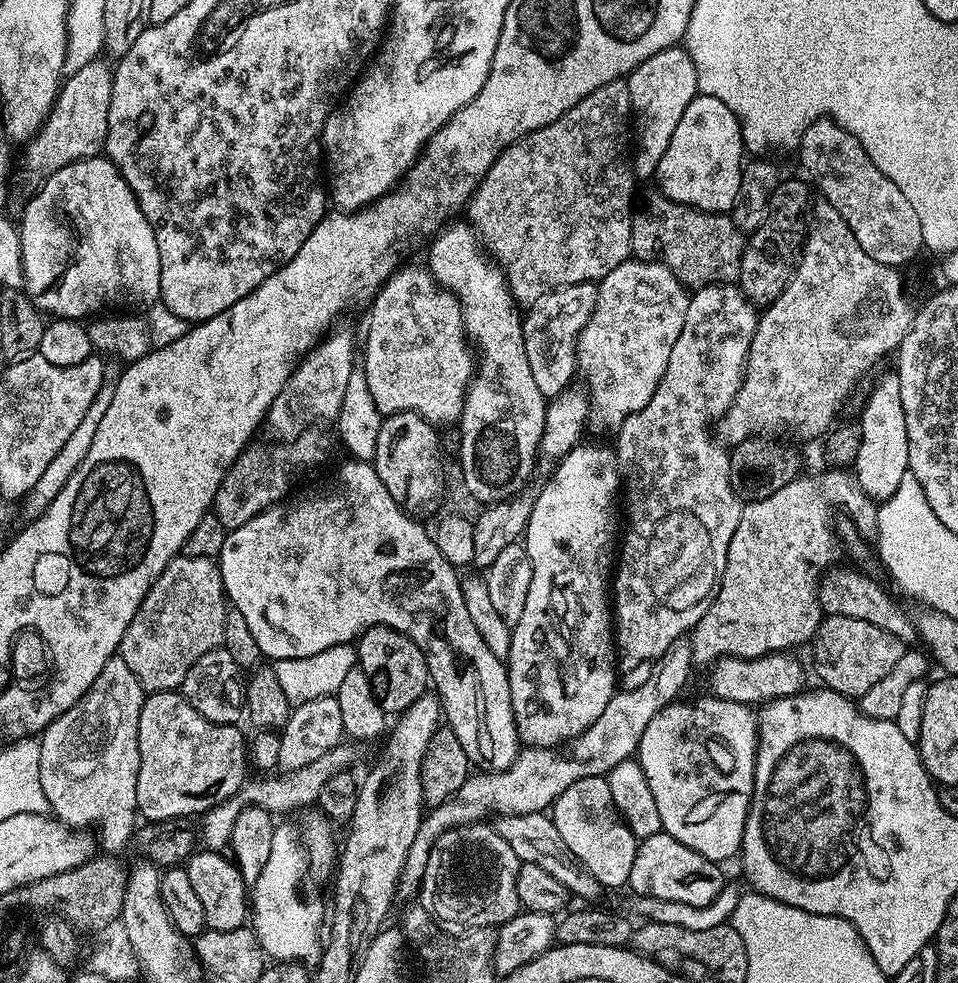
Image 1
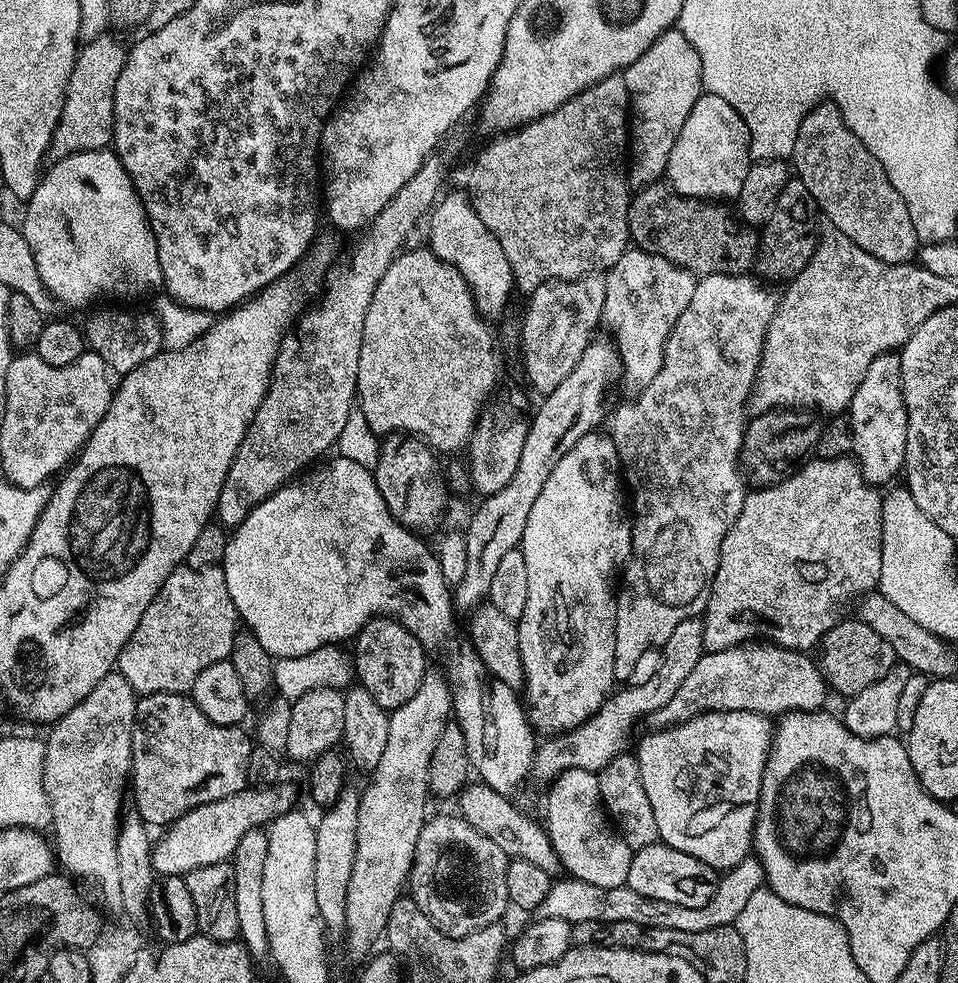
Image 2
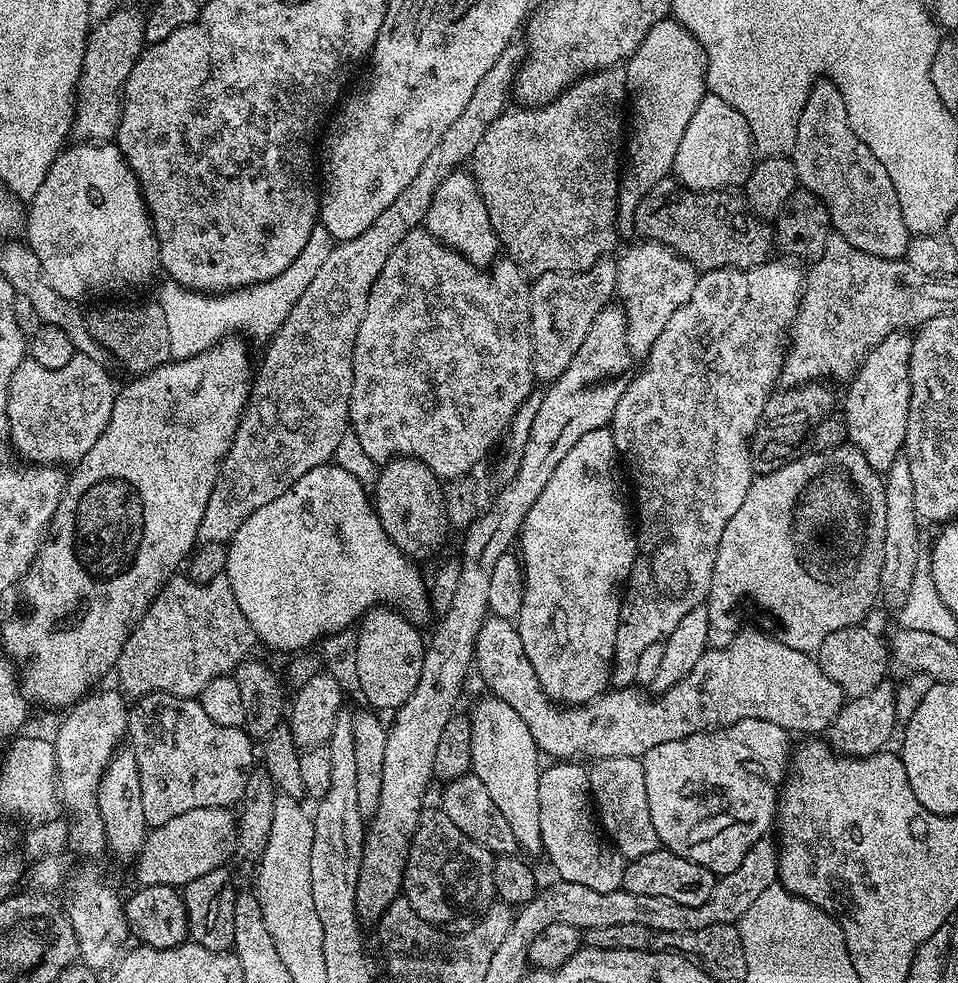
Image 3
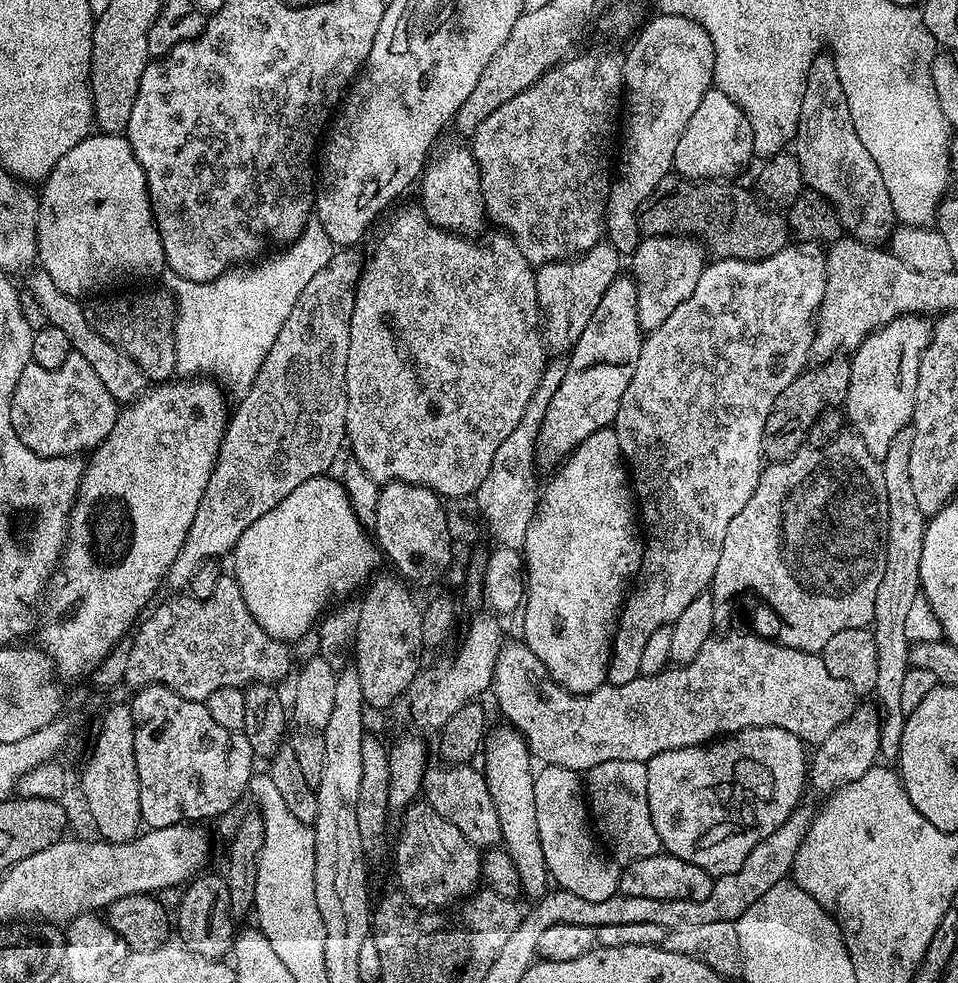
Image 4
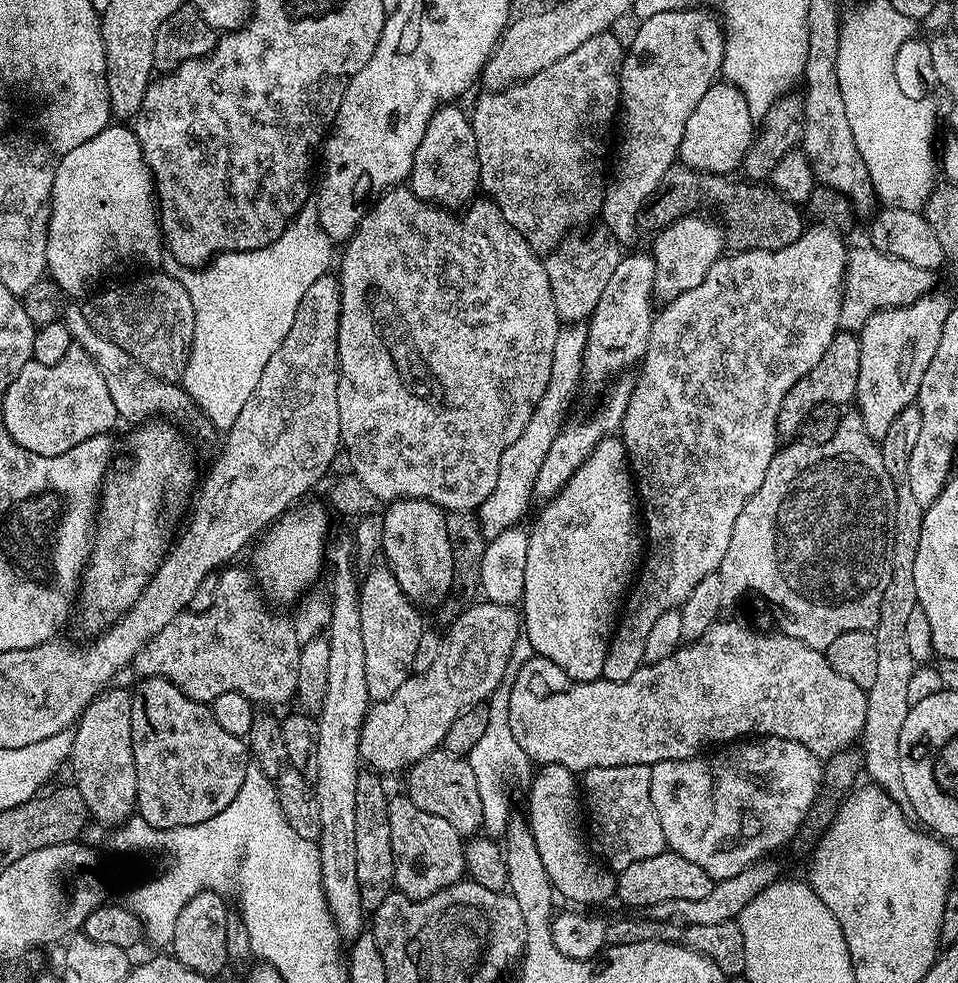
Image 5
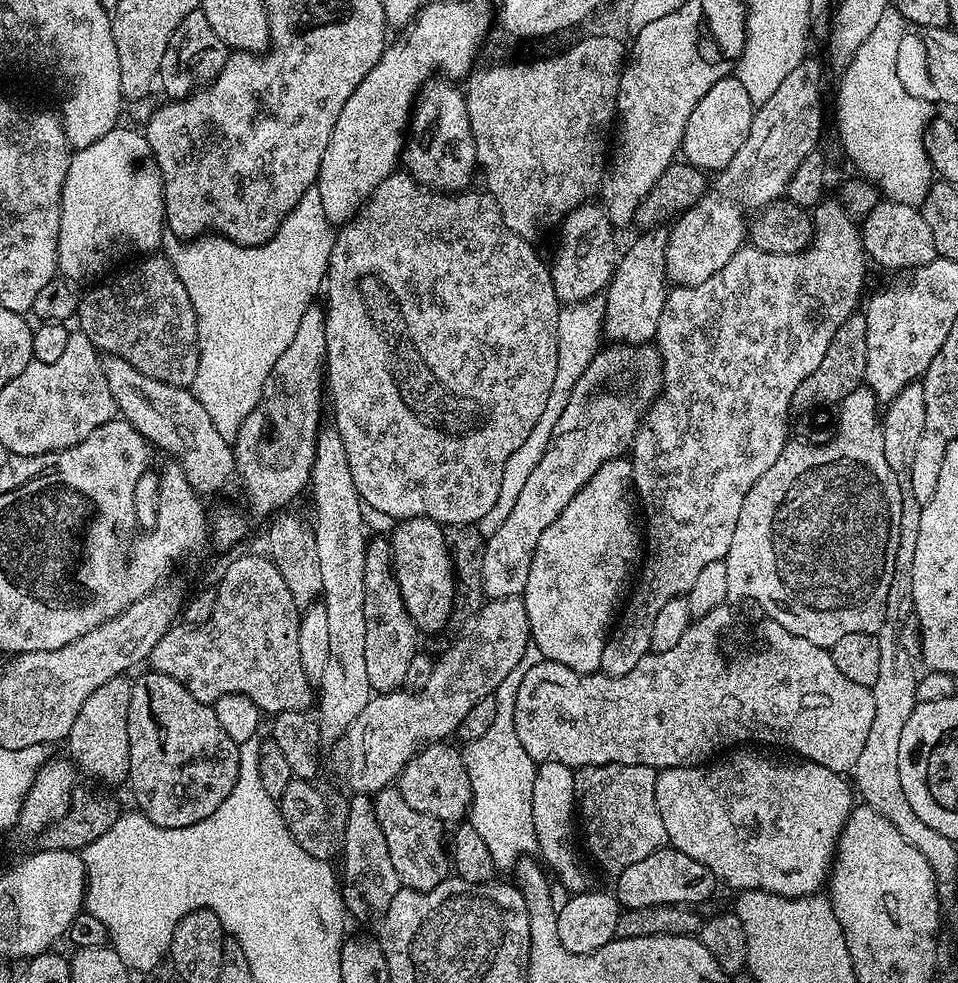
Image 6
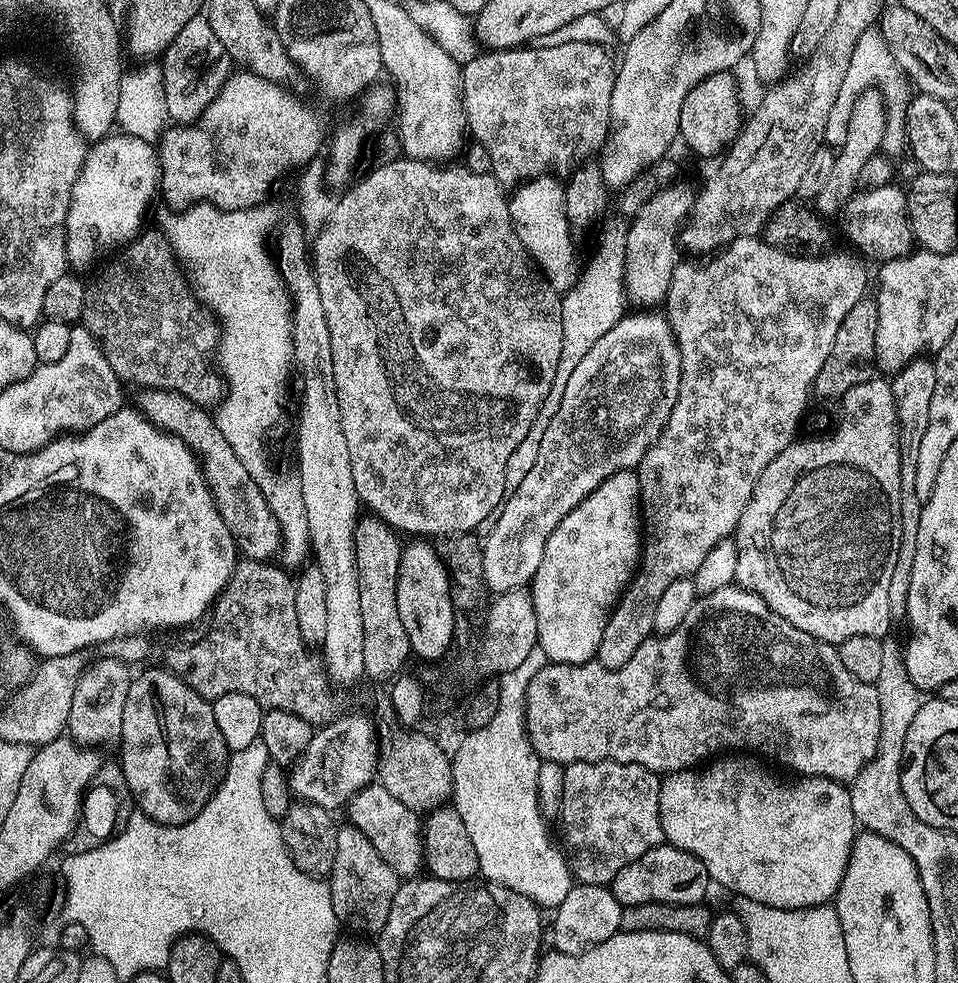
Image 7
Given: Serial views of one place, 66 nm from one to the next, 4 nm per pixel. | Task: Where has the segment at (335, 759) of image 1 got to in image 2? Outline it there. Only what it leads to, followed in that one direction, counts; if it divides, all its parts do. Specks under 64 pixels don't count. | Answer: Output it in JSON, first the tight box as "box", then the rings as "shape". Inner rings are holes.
{"box":[152,782,296,877],"shape":[[[277,782],[267,786],[245,786],[240,792],[230,794],[226,798],[218,798],[218,802],[206,802],[163,829],[164,837],[157,839],[152,845],[152,871],[157,877],[187,876],[190,870],[198,870],[198,866],[212,866],[231,861],[244,833],[251,828],[267,826],[282,814],[293,811],[296,804],[296,788],[292,784]]]}

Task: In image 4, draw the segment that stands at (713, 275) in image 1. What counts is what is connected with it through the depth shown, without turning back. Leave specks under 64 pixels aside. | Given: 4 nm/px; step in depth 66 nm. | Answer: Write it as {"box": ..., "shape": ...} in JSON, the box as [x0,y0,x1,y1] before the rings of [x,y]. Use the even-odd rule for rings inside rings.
{"box":[638,174,790,260],"shape":[[[670,174],[658,182],[654,194],[642,202],[638,226],[644,236],[686,236],[704,245],[707,255],[718,260],[765,260],[790,244],[788,221],[767,203],[758,199],[755,191],[747,192],[740,182],[701,182]]]}

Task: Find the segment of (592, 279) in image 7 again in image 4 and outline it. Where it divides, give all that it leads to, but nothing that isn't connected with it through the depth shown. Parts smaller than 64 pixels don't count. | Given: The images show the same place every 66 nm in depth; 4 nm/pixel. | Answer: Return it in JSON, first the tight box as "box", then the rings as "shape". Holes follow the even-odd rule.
{"box":[474,358,565,551],"shape":[[[556,358],[556,361],[549,363],[542,374],[542,382],[538,382],[538,390],[534,390],[533,397],[526,404],[525,413],[521,421],[515,426],[513,433],[498,446],[494,459],[490,462],[490,471],[482,480],[482,485],[474,493],[475,507],[479,515],[486,520],[491,534],[497,539],[501,546],[516,551],[523,551],[525,544],[526,530],[536,512],[536,505],[539,503],[539,489],[536,488],[536,440],[541,424],[546,416],[546,408],[562,386],[564,377],[565,361]]]}

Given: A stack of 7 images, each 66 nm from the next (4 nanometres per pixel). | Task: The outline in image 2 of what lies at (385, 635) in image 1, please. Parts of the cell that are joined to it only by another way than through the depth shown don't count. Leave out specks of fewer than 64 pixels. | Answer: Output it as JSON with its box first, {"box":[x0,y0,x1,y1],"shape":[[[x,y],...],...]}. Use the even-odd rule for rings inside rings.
{"box":[354,616,426,710],"shape":[[[377,616],[375,620],[366,622],[364,629],[354,637],[355,644],[355,679],[359,687],[374,694],[374,702],[378,702],[378,706],[391,710],[402,706],[402,702],[410,702],[410,698],[414,698],[418,686],[422,686],[422,678],[426,671],[424,665],[426,650],[418,642],[418,638],[414,638],[410,630],[406,630],[406,626],[386,616]]]}

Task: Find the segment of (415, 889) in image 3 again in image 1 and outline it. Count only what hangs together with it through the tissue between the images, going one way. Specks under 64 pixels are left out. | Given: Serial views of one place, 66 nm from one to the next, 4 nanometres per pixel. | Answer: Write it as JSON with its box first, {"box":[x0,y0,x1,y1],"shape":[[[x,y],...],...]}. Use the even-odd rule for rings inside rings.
{"box":[418,822,522,936],"shape":[[[486,822],[465,824],[451,828],[435,840],[427,859],[426,871],[420,883],[418,902],[431,914],[444,932],[464,936],[480,928],[496,928],[519,915],[520,899],[517,894],[517,876],[522,861],[493,825]]]}

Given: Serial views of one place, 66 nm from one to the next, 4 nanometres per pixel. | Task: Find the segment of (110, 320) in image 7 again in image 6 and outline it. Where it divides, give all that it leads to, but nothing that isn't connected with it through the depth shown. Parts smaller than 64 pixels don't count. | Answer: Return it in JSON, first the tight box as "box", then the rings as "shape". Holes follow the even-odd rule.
{"box":[75,254,198,388],"shape":[[[148,254],[141,264],[133,266],[129,272],[121,274],[117,280],[109,284],[100,284],[88,293],[79,297],[75,319],[80,320],[79,331],[90,338],[90,342],[101,353],[110,356],[121,356],[134,366],[134,370],[142,370],[150,378],[158,378],[158,382],[166,382],[170,386],[188,388],[194,382],[194,374],[198,374],[198,326],[194,306],[190,302],[190,294],[186,294],[186,286],[174,274],[172,263],[162,254]]]}

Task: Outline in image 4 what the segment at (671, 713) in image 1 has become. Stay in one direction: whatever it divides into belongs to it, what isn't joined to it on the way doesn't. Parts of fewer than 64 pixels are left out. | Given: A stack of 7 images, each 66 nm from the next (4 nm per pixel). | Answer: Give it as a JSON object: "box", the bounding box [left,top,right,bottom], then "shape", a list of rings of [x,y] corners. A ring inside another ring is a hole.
{"box":[646,726,810,878],"shape":[[[762,726],[761,728],[747,728],[706,744],[654,754],[654,758],[646,761],[648,766],[646,794],[650,798],[650,818],[654,818],[654,830],[658,830],[658,838],[663,851],[667,855],[677,856],[686,862],[694,862],[694,866],[702,866],[702,870],[706,870],[714,878],[734,874],[734,870],[738,870],[738,866],[742,866],[742,862],[746,862],[746,854],[750,854],[750,850],[754,850],[754,846],[758,846],[758,842],[762,842],[762,838],[770,838],[770,834],[774,834],[774,830],[778,830],[778,826],[785,824],[790,818],[790,814],[796,811],[805,799],[806,785],[809,783],[810,756],[804,751],[806,751],[804,741],[799,740],[794,734],[790,734],[790,730],[778,730],[774,726]]]}

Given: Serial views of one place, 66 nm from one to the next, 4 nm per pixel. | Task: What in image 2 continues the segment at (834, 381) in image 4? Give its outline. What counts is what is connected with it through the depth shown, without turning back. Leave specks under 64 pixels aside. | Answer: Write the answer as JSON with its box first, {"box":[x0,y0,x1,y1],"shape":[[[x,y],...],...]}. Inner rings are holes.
{"box":[740,410,821,489],"shape":[[[773,410],[753,415],[744,428],[744,441],[740,447],[741,476],[753,489],[768,488],[782,482],[805,463],[806,457],[815,449],[821,427],[821,417],[812,410],[803,414]]]}

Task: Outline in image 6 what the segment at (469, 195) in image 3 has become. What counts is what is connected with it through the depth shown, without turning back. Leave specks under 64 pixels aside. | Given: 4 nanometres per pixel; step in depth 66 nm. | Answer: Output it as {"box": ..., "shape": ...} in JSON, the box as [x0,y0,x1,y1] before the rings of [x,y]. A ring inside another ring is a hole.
{"box":[402,78,478,192],"shape":[[[436,78],[423,89],[410,117],[402,153],[402,164],[408,175],[416,179],[423,188],[438,192],[465,191],[471,185],[468,183],[472,180],[472,171],[475,173],[478,168],[474,134],[470,130],[464,92],[452,84],[455,83]]]}

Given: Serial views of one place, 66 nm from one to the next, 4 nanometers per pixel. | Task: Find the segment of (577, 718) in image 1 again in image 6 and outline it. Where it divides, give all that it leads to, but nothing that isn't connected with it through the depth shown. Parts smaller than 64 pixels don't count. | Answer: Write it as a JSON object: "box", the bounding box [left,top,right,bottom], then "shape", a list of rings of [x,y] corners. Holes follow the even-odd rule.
{"box":[522,458,642,672],"shape":[[[628,458],[611,460],[598,466],[594,476],[570,498],[570,502],[566,502],[562,514],[542,530],[542,538],[538,538],[538,546],[532,555],[522,599],[526,606],[530,640],[540,649],[543,659],[570,666],[570,670],[575,672],[599,669],[602,646],[606,646],[608,641],[608,633],[625,591],[624,583],[642,556],[642,532],[638,527],[637,513],[636,516],[632,513],[632,504],[634,508],[632,461]]]}

